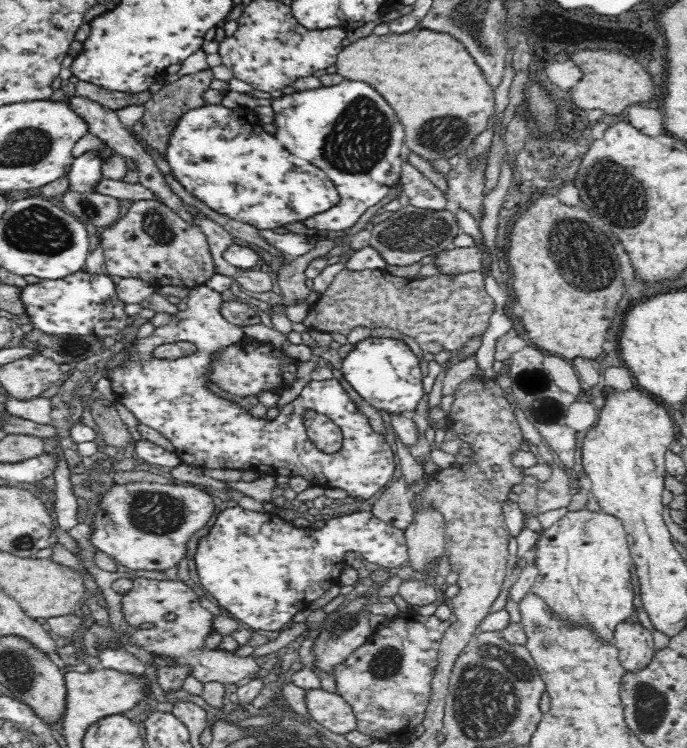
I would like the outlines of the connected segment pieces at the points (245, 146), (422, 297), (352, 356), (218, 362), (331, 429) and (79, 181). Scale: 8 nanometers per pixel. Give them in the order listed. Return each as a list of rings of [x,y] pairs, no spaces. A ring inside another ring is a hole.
[[[206,104],[203,108],[196,108],[186,112],[178,120],[176,128],[172,130],[170,134],[170,140],[168,140],[168,148],[166,148],[166,155],[164,159],[170,164],[172,169],[172,176],[176,178],[179,185],[184,187],[187,191],[190,191],[192,195],[196,196],[197,199],[204,201],[204,204],[212,208],[213,211],[226,215],[230,219],[241,220],[247,222],[258,230],[272,230],[278,228],[278,226],[286,226],[288,222],[302,222],[304,219],[310,219],[321,212],[326,212],[333,206],[336,206],[340,202],[340,195],[336,190],[335,185],[330,181],[330,178],[320,168],[314,168],[314,164],[308,164],[307,160],[300,159],[289,152],[286,152],[281,146],[274,135],[268,134],[262,128],[262,123],[258,120],[255,112],[248,110],[247,108],[236,108],[230,109],[220,105]]]
[[[342,269],[333,278],[326,291],[311,305],[306,320],[302,322],[308,329],[322,332],[339,332],[347,335],[356,326],[372,328],[399,329],[416,340],[423,352],[437,354],[446,350],[456,354],[472,336],[483,336],[488,322],[495,310],[494,299],[484,287],[484,277],[480,271],[456,274],[438,273],[430,277],[396,277],[386,270],[348,270]]]
[[[369,337],[359,341],[343,359],[341,366],[344,378],[354,390],[376,409],[389,414],[412,415],[424,394],[420,361],[402,339]]]
[[[243,338],[214,354],[208,372],[208,381],[215,382],[222,390],[241,397],[252,395],[258,397],[262,390],[272,390],[282,394],[296,380],[297,366],[298,362],[288,357],[281,348]]]
[[[306,410],[304,416],[304,427],[306,427],[306,435],[317,449],[322,452],[334,453],[342,448],[343,434],[341,428],[326,415],[319,412]]]
[[[86,151],[84,156],[74,157],[69,168],[68,189],[80,193],[96,193],[93,188],[103,178],[102,164],[103,160],[96,151]]]

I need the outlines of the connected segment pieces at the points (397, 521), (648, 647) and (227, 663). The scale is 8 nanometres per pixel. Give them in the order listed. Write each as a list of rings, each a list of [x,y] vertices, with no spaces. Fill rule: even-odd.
[[[402,476],[384,489],[371,512],[379,520],[405,532],[414,521],[415,512],[411,502],[408,484]]]
[[[636,618],[615,628],[614,644],[622,668],[627,671],[638,671],[645,667],[656,652],[652,631],[642,626]]]
[[[137,574],[134,587],[122,595],[121,605],[124,620],[136,628],[127,643],[139,646],[153,656],[174,659],[176,665],[190,666],[190,676],[207,682],[236,684],[242,678],[256,678],[258,664],[248,656],[237,656],[234,651],[223,651],[219,647],[206,650],[204,642],[212,634],[214,615],[200,605],[200,595],[180,580],[153,580],[148,575]],[[166,614],[174,614],[174,620],[166,620]]]

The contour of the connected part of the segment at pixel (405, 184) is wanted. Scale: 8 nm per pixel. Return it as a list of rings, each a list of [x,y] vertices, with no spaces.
[[[408,160],[402,162],[402,193],[409,198],[409,204],[416,208],[444,210],[447,195],[438,189],[422,172],[411,166]]]

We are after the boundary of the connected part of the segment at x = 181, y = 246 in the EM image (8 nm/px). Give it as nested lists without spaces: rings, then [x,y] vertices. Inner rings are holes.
[[[138,200],[134,201],[126,214],[100,234],[102,250],[105,256],[107,274],[120,278],[139,278],[153,286],[181,286],[194,288],[198,284],[205,284],[214,273],[214,261],[206,235],[195,223],[188,221],[168,208],[162,201]]]

